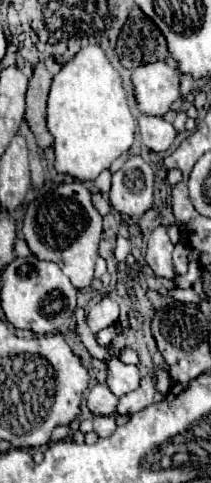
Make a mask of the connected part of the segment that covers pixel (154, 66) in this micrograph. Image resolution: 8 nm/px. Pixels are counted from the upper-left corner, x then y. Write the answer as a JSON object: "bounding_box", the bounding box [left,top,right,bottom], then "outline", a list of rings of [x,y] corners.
{"bounding_box":[132,63,180,115],"outline":[[[150,63],[136,67],[132,71],[132,85],[138,109],[144,115],[166,115],[172,103],[180,97],[180,77],[176,69],[168,67],[166,63]]]}

